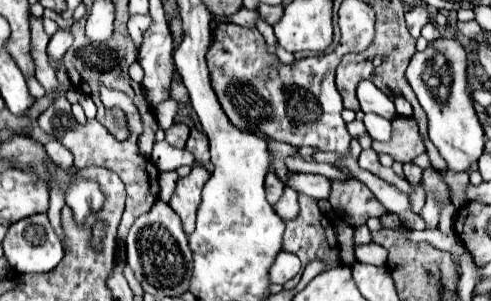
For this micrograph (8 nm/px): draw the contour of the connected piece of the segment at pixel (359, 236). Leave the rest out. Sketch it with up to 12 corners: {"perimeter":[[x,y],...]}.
{"perimeter":[[366,224],[354,229],[354,247],[372,242]]}

